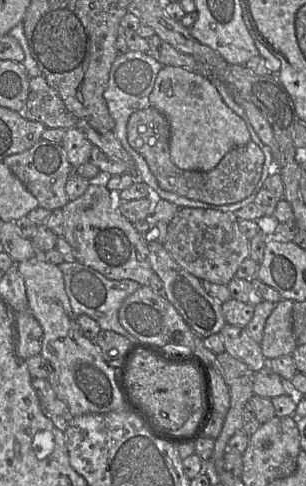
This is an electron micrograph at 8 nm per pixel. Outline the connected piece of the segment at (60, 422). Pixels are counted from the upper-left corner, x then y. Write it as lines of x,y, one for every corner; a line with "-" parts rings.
32,379
32,387
39,399
43,414
57,429
65,432
73,419
68,406
58,399
48,380

